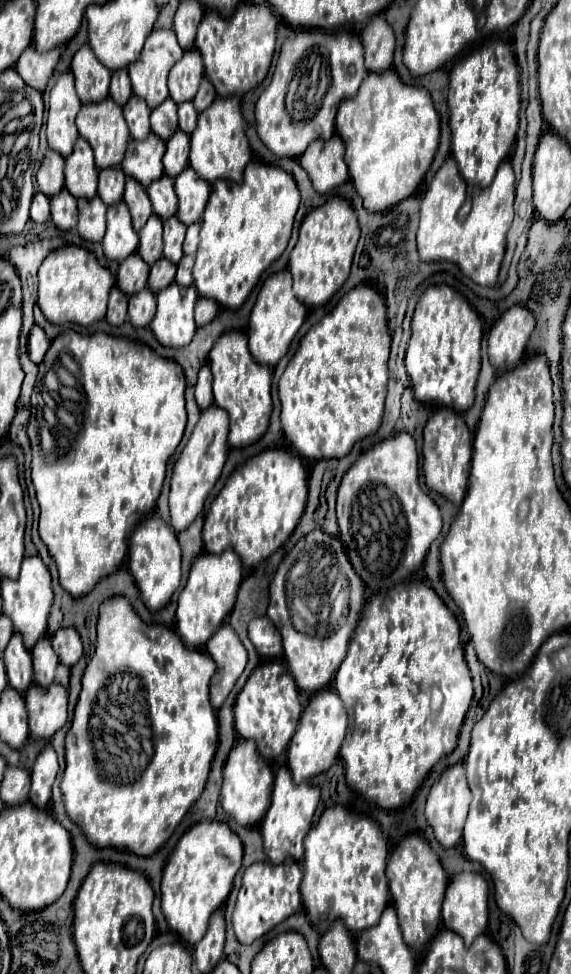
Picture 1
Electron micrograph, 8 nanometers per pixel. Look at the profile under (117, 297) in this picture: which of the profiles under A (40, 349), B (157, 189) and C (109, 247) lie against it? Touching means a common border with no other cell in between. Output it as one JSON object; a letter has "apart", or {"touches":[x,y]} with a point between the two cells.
{"A":"apart","B":"apart","C":"apart"}

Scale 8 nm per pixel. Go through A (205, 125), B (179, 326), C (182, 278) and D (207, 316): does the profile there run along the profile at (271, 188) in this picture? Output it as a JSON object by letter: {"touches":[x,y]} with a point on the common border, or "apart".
{"A":{"touches":[234,181]},"B":{"touches":[196,290]},"C":{"touches":[191,271]},"D":{"touches":[212,300]}}

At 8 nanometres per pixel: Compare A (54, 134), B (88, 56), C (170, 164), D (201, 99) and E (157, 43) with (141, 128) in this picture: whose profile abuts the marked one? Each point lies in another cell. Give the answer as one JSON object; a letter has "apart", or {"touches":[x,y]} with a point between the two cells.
{"A":"apart","B":"apart","C":"apart","D":"apart","E":{"touches":[143,99]}}

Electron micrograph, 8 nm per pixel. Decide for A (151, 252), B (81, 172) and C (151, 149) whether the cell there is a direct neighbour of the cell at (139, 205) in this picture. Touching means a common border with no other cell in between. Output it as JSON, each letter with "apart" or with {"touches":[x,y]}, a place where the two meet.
{"A":{"touches":[145,222]},"B":"apart","C":{"touches":[137,181]}}

